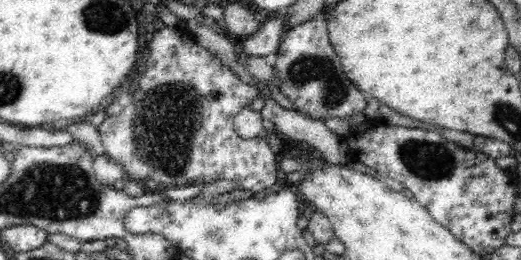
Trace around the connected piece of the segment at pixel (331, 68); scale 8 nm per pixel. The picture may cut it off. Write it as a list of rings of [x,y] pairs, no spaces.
[[[324,16],[292,27],[277,47],[274,75],[281,93],[293,103],[293,109],[311,119],[349,119],[363,112],[367,99],[355,83],[347,79],[338,52],[328,35]]]

